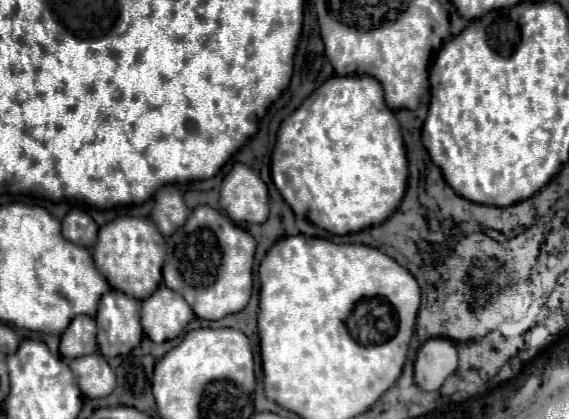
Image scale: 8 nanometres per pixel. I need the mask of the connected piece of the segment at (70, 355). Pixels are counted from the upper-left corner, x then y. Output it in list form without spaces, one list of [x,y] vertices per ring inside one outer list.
[[[87,315],[75,317],[61,335],[59,353],[63,359],[71,361],[81,355],[91,355],[97,351],[97,325],[95,319]]]

